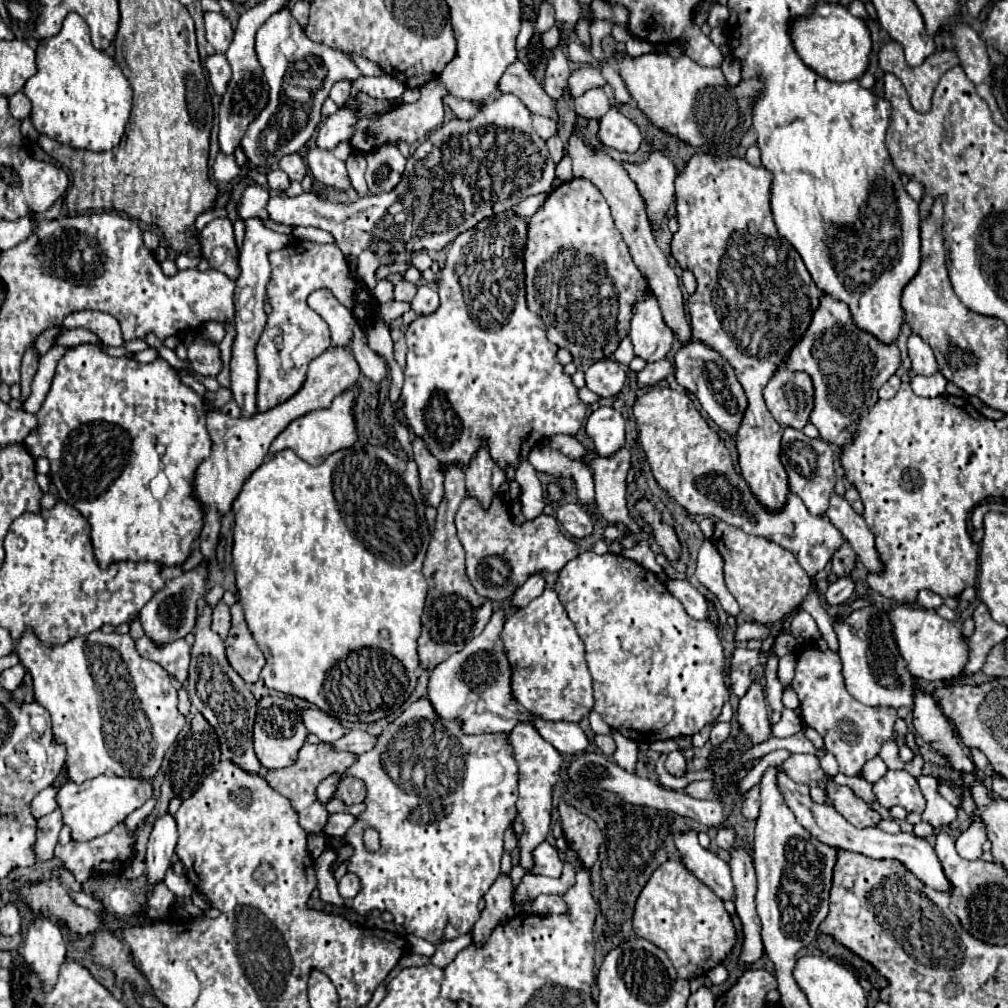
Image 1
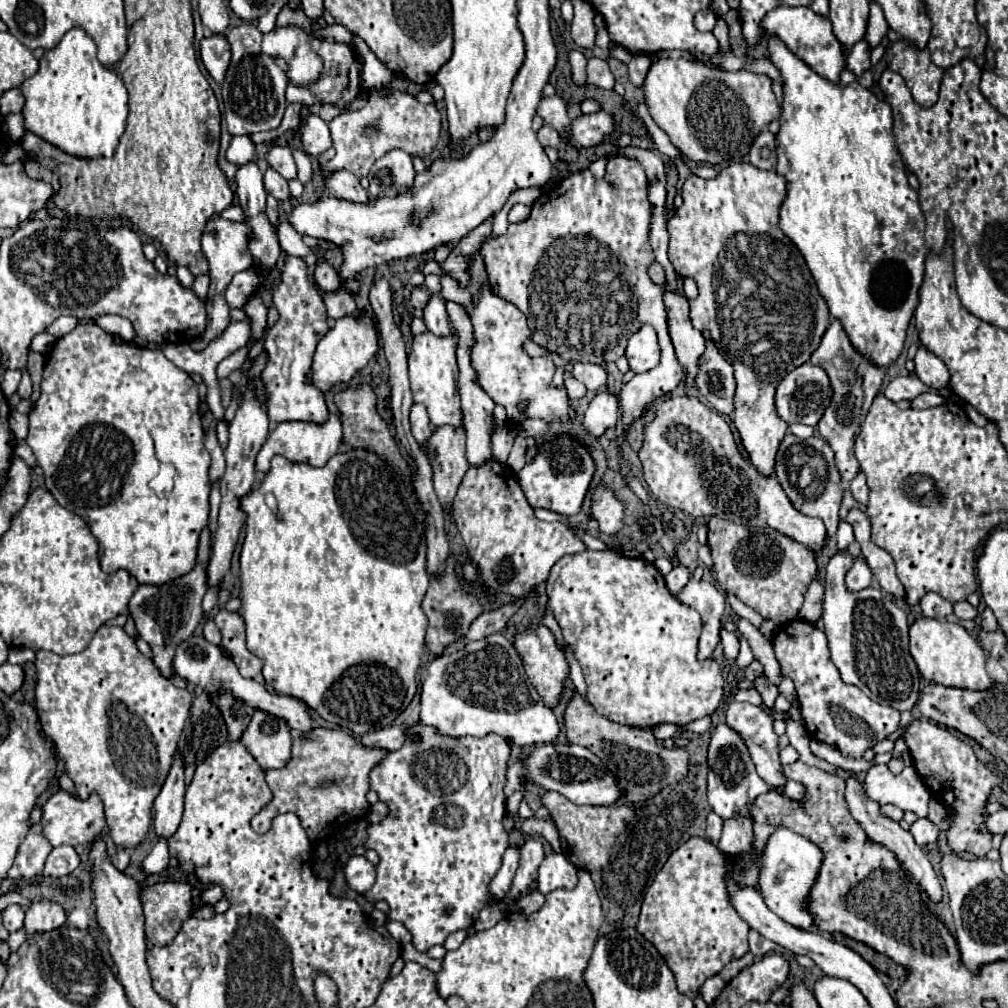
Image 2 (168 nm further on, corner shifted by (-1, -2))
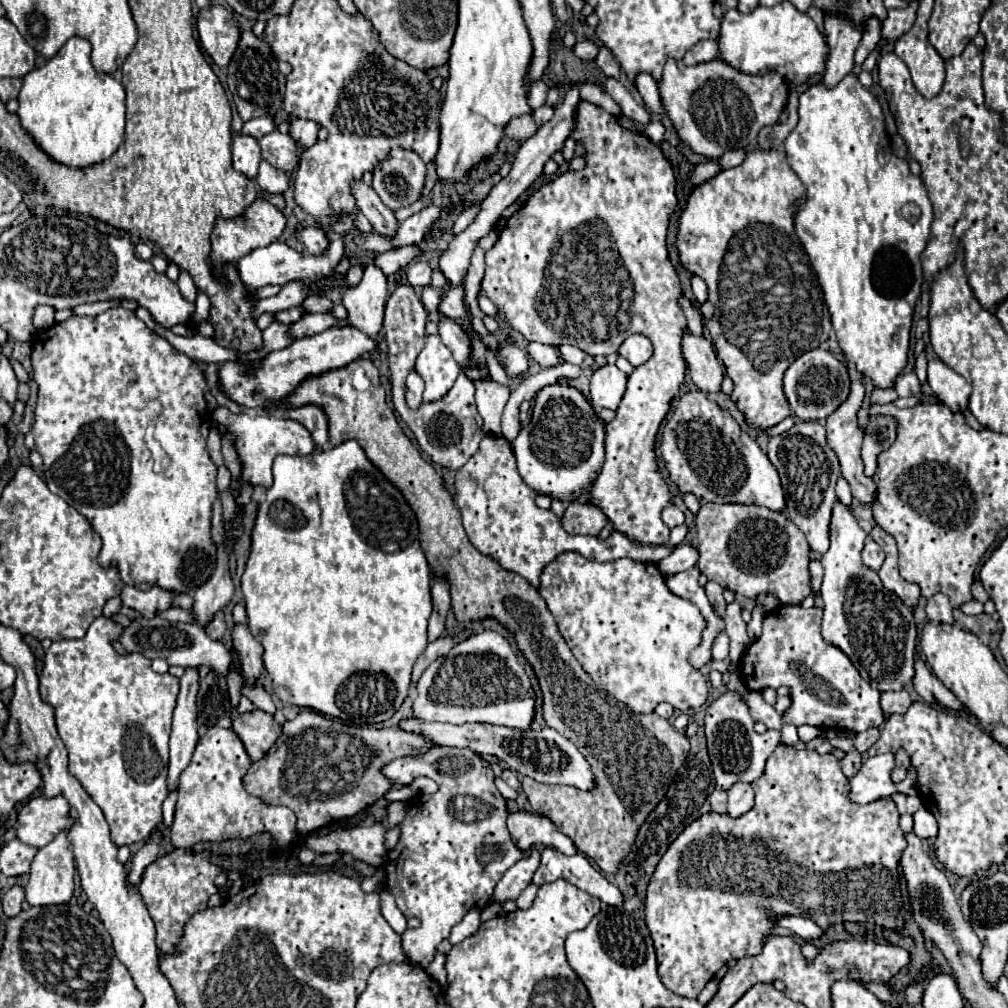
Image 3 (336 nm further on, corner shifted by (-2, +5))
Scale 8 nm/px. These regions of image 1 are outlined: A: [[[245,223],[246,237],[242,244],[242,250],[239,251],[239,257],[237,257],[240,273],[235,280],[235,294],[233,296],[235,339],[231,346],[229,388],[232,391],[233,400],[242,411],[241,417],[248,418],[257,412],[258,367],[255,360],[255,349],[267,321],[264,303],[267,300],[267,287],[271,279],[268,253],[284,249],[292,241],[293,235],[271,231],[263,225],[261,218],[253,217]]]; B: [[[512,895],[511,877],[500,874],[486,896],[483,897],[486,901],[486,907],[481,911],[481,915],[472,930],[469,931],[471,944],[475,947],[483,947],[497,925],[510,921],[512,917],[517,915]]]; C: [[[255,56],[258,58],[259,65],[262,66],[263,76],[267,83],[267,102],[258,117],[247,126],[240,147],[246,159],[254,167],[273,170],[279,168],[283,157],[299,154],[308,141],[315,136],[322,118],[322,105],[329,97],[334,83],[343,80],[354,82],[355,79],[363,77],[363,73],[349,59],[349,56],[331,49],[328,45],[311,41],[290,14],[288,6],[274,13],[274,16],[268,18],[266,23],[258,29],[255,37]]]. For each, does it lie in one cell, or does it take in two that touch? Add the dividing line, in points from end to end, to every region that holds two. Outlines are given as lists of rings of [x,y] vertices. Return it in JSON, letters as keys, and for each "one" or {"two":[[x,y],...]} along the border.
{"A":"one","B":"one","C":"one"}

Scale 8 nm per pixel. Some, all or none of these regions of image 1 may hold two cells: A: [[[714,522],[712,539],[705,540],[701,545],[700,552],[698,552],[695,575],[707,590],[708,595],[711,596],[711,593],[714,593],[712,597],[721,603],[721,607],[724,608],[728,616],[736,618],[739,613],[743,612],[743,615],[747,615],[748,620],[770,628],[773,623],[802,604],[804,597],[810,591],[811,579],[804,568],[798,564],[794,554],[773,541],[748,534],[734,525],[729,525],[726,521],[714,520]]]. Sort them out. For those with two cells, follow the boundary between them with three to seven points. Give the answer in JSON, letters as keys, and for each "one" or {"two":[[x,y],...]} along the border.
{"A":{"two":[[711,540],[723,561],[723,579],[727,590],[738,604],[740,612]]}}

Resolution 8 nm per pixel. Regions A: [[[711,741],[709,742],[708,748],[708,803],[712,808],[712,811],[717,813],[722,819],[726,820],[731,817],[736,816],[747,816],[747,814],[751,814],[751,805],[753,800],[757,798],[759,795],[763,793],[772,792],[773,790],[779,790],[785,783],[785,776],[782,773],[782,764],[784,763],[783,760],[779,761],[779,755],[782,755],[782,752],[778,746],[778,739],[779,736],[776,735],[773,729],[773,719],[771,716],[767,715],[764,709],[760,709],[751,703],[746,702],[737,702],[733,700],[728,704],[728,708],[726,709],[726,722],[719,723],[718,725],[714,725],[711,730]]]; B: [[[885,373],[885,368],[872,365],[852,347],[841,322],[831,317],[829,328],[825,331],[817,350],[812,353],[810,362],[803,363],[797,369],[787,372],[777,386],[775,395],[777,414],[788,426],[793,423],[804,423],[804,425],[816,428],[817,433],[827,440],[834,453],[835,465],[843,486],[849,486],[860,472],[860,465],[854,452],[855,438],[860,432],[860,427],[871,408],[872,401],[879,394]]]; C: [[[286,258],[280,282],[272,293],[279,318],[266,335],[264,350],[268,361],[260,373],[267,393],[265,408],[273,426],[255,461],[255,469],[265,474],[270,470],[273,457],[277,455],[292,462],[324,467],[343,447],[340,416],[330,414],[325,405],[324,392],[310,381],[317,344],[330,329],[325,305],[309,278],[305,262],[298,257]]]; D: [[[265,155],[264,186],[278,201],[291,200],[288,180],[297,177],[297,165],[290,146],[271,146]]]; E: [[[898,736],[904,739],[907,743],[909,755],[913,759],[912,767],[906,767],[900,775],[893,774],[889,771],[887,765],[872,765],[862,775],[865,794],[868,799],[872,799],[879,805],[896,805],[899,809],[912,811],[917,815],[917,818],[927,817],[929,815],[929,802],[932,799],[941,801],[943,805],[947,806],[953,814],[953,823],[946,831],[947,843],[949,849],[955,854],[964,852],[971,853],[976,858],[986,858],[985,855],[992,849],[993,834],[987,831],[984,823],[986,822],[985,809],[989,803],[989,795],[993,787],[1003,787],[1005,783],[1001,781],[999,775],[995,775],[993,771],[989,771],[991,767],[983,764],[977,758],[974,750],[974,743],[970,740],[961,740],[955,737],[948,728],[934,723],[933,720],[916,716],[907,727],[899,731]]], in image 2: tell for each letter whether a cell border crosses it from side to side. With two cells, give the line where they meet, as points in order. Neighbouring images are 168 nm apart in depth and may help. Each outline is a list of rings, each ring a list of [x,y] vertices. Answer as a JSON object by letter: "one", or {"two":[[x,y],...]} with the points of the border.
{"A":{"two":[[725,722],[741,737],[750,754],[750,759],[756,772],[773,789]]},"B":{"two":[[809,362],[818,364],[827,373],[832,389],[829,404],[815,425],[816,427]]},"C":{"two":[[330,414],[322,423],[288,420],[272,425]]},"D":{"two":[[265,167],[269,165],[287,180]]},"E":{"two":[[911,767],[916,770],[932,798]]}}

